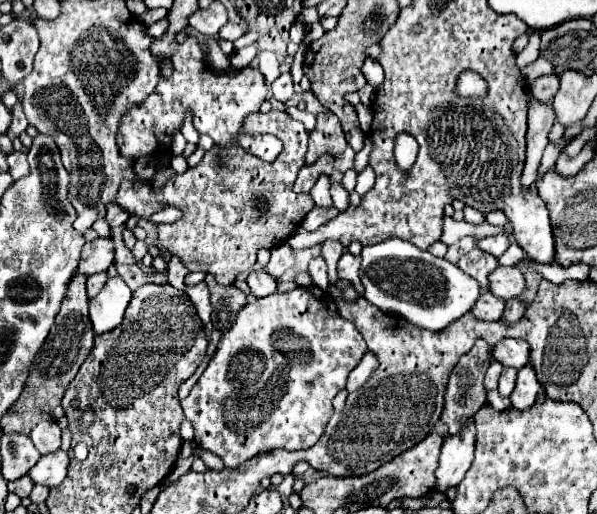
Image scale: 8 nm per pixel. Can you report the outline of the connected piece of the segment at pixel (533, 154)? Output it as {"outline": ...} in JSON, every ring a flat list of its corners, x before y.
{"outline":[[538,100,528,102,528,132,526,132,526,162,520,176,522,190,526,190,536,180,538,164,544,148,548,146,548,132,554,124,552,104,542,104]]}

